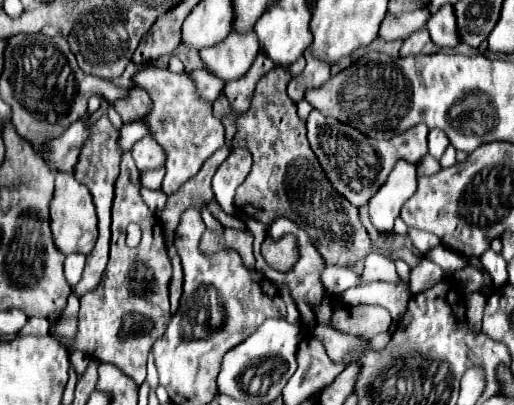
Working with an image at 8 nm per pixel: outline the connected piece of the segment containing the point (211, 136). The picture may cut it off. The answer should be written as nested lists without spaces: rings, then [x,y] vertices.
[[[142,64],[142,68],[132,76],[132,86],[144,88],[152,98],[152,110],[142,116],[140,122],[148,126],[152,138],[166,150],[168,160],[162,190],[166,194],[174,194],[186,180],[190,180],[202,168],[206,158],[218,150],[214,146],[224,146],[222,122],[212,116],[210,104],[198,98],[188,72],[172,74],[168,68]]]

